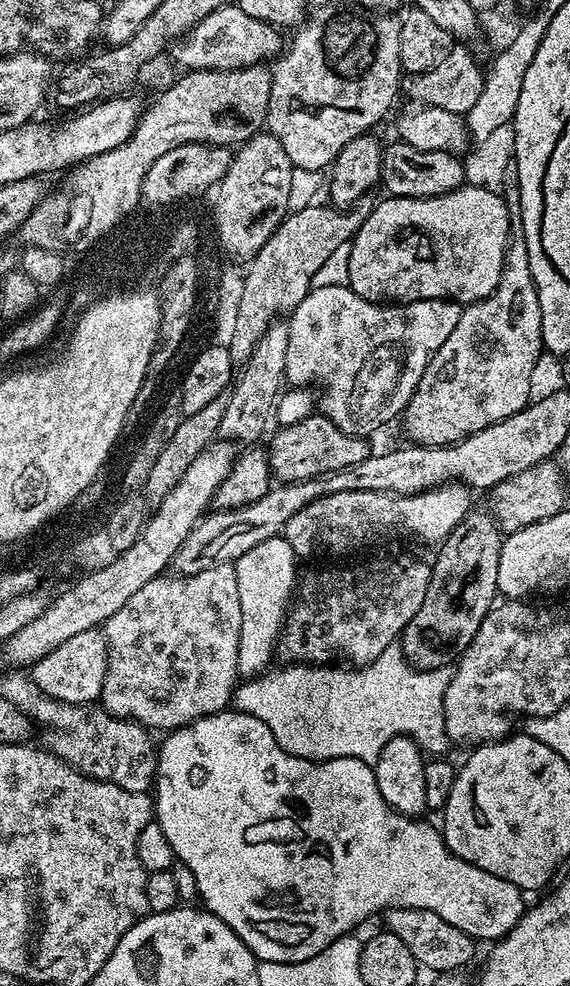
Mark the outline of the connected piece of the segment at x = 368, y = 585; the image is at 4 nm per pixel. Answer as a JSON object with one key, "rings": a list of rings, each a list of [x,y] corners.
{"rings":[[[400,556],[397,560],[376,560],[373,564],[356,564],[353,568],[316,568],[313,572],[308,572],[299,577],[292,607],[288,610],[288,617],[284,619],[284,629],[280,632],[280,638],[276,641],[276,652],[281,661],[291,662],[293,664],[332,664],[339,656],[345,656],[347,663],[352,666],[361,664],[369,664],[378,658],[378,654],[382,654],[382,650],[386,650],[386,646],[390,646],[393,642],[401,639],[404,627],[410,622],[410,618],[414,618],[414,614],[418,614],[418,610],[422,606],[422,602],[426,602],[426,590],[430,586],[430,578],[432,577],[431,563],[426,559],[415,560],[412,556]]]}

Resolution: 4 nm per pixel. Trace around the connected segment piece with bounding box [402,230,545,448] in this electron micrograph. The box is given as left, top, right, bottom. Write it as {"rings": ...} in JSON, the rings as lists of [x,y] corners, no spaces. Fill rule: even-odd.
{"rings":[[[523,231],[511,233],[508,252],[504,256],[504,269],[498,286],[484,300],[467,305],[458,318],[458,326],[440,349],[430,358],[422,382],[414,390],[410,402],[402,413],[404,432],[411,443],[429,448],[443,444],[457,444],[475,432],[481,432],[486,426],[502,422],[522,409],[528,407],[532,392],[532,375],[536,372],[536,363],[540,352],[545,351],[542,338],[542,314],[538,306],[538,290],[530,274],[530,258],[526,250]]]}

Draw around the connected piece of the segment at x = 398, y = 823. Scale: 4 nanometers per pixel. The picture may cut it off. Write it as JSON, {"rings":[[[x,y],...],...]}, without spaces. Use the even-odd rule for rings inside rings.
{"rings":[[[225,710],[223,712],[215,712],[209,716],[198,718],[193,724],[183,724],[181,728],[171,729],[167,733],[168,736],[164,741],[159,741],[158,755],[156,757],[156,782],[154,785],[154,820],[160,824],[162,832],[166,836],[170,846],[173,848],[173,854],[177,861],[185,863],[186,866],[193,871],[197,880],[197,890],[199,899],[202,901],[203,907],[207,911],[212,912],[221,920],[226,922],[226,926],[230,926],[230,930],[234,930],[234,934],[238,934],[238,938],[242,938],[242,942],[256,957],[257,961],[265,960],[266,962],[282,962],[283,964],[297,964],[306,958],[314,958],[314,954],[318,954],[322,950],[326,950],[326,946],[330,946],[330,942],[334,942],[340,936],[346,936],[357,931],[363,920],[368,920],[372,915],[383,914],[390,908],[417,908],[418,910],[434,910],[434,914],[438,914],[438,918],[446,918],[446,922],[450,922],[450,926],[458,926],[458,930],[462,930],[473,940],[477,942],[495,942],[505,936],[511,928],[518,923],[521,916],[526,911],[525,893],[520,891],[518,886],[514,886],[514,882],[506,882],[506,878],[498,878],[498,874],[486,874],[486,870],[482,870],[478,866],[474,866],[470,862],[466,862],[462,858],[458,858],[446,846],[441,829],[436,828],[432,824],[427,824],[427,819],[413,818],[404,816],[401,812],[396,812],[386,802],[386,798],[382,798],[382,794],[378,790],[378,782],[376,781],[376,770],[373,765],[362,762],[358,758],[351,756],[350,758],[334,758],[333,760],[307,760],[306,758],[298,758],[294,754],[290,754],[286,750],[282,750],[282,746],[278,746],[278,742],[274,742],[274,734],[270,734],[270,729],[266,726],[266,722],[258,722],[258,718],[254,718],[245,712],[237,712],[235,710]]]}

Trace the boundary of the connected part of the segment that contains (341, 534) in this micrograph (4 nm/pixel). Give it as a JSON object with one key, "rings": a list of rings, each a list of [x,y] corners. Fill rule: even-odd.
{"rings":[[[459,482],[444,484],[441,488],[431,488],[429,492],[413,496],[393,496],[390,492],[330,494],[298,510],[298,514],[286,522],[282,535],[300,558],[311,552],[352,552],[375,532],[405,532],[436,546],[468,515],[473,507],[471,495],[473,493],[468,485]]]}

